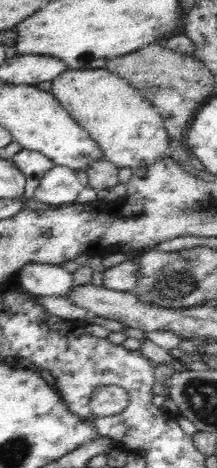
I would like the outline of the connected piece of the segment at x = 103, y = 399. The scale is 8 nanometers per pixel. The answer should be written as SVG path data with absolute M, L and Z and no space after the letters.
M99 386L91 396L90 408L94 417L111 417L128 408L129 392L121 386Z

